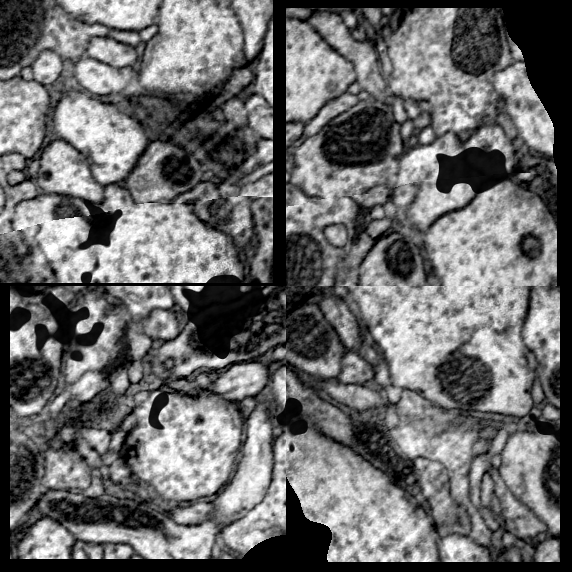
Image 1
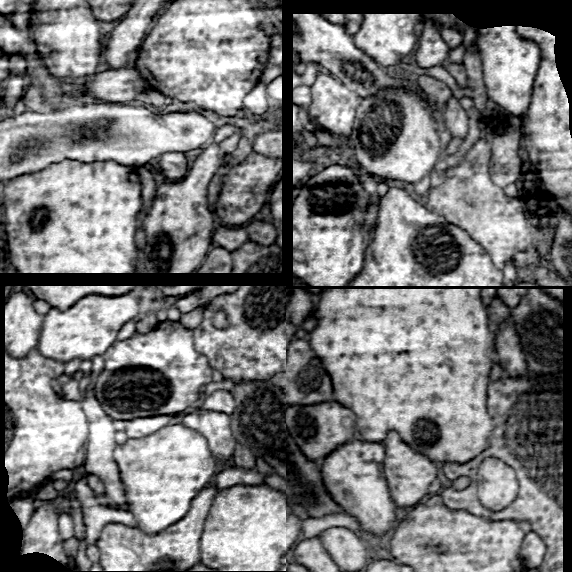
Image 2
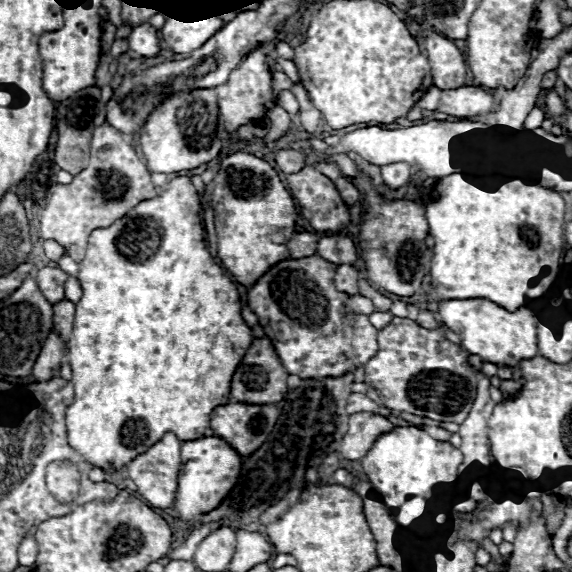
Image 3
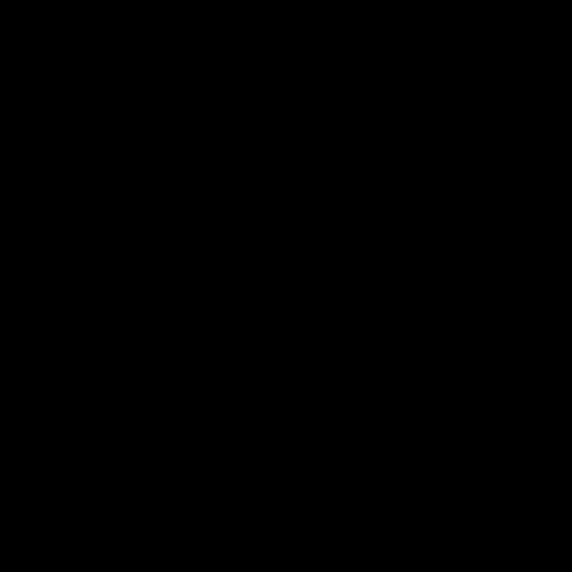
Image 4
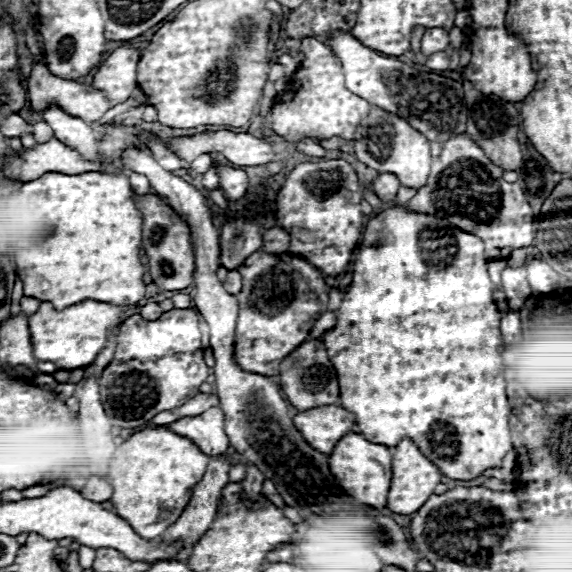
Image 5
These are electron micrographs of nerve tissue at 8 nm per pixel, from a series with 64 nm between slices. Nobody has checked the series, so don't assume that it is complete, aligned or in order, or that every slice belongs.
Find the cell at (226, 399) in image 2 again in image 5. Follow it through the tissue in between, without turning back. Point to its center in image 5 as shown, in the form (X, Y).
(202, 402)

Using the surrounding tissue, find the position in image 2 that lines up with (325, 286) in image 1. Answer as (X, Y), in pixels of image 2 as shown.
(509, 377)

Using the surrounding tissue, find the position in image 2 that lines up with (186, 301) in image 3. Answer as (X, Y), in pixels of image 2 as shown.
(376, 304)

